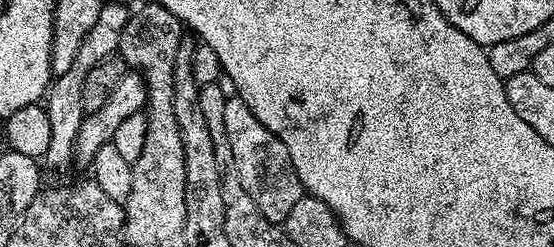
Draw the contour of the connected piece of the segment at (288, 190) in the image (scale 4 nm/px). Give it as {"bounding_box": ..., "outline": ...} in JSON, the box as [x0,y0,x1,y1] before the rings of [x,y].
{"bounding_box":[224,98,304,224],"outline":[[[227,98],[224,105],[224,125],[228,128],[228,141],[232,145],[232,157],[236,165],[236,173],[240,177],[240,185],[244,185],[244,193],[252,197],[256,209],[268,221],[285,224],[288,213],[292,213],[292,205],[300,201],[304,188],[296,169],[292,165],[292,157],[288,157],[288,149],[284,149],[284,141],[280,141],[248,109],[243,99]]]}

